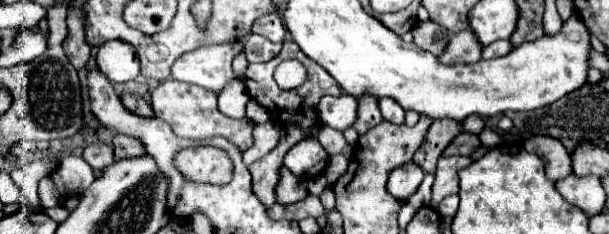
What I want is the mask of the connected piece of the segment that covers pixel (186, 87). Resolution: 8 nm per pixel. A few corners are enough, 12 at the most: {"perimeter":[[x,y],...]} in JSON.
{"perimeter":[[168,79],[152,91],[154,115],[178,137],[222,135],[242,151],[254,123],[230,119],[216,95]]}

